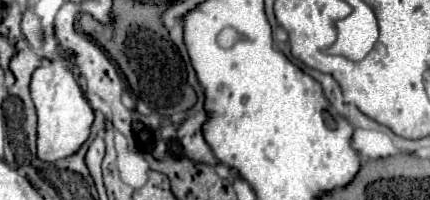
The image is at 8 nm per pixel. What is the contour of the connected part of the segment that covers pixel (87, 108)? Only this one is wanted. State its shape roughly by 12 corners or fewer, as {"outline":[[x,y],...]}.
{"outline":[[71,57],[39,67],[31,97],[37,155],[49,163],[87,141],[93,109]]}

